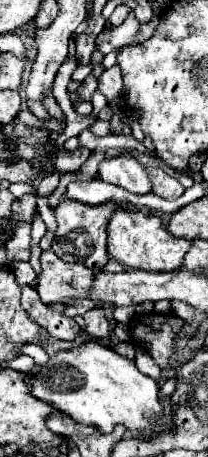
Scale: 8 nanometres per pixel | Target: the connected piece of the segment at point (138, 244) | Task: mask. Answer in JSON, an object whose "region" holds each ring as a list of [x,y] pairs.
{"region":[[[115,208],[107,224],[107,252],[113,260],[117,260],[127,268],[149,270],[149,272],[177,270],[183,264],[183,256],[187,254],[189,246],[191,246],[189,240],[171,236],[157,214],[147,214],[143,210]]]}

